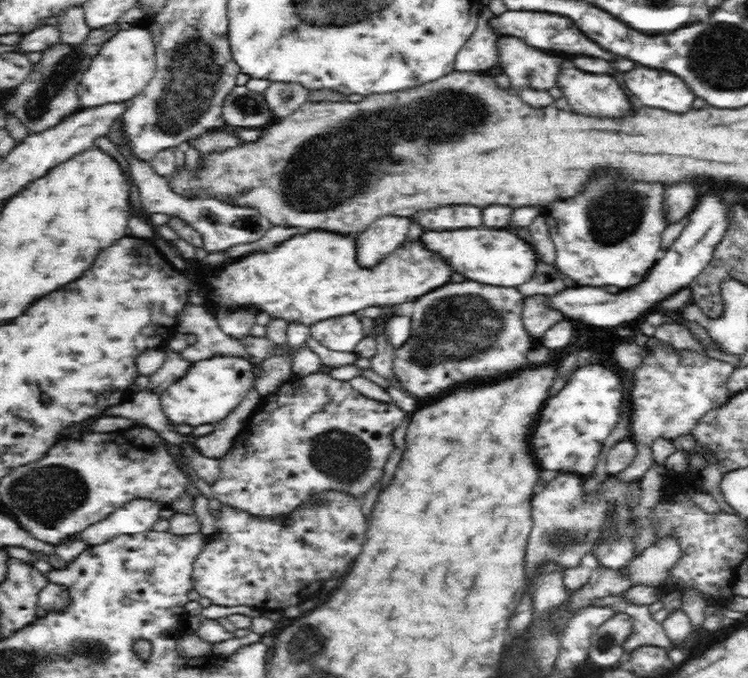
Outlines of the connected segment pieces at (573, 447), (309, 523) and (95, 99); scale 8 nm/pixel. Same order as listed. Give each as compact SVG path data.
M583 366L570 376L568 384L540 408L530 444L534 458L544 470L564 470L564 472L590 477L602 456L606 438L618 426L624 376L604 366Z
M324 493L322 500L322 506L296 510L278 521L252 518L223 506L220 517L216 519L215 532L206 536L207 545L194 563L196 592L210 598L218 606L248 605L262 611L282 611L288 606L300 605L310 596L316 596L316 590L323 586L324 576L330 576L332 572L344 574L348 570L346 566L360 554L364 546L364 534L368 528L361 505L350 497L340 493Z
M141 24L129 30L122 30L102 45L100 52L83 72L77 87L82 106L87 108L130 101L152 80L154 70L156 70L154 37L146 25Z

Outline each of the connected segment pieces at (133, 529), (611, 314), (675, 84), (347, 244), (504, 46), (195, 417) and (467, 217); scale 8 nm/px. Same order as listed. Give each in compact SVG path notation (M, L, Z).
M132 500L105 520L90 524L84 530L78 530L66 538L60 538L56 542L56 546L67 545L68 543L84 543L86 548L92 548L106 544L120 535L148 532L161 519L160 511L161 508L155 506L154 502Z
M708 196L689 214L689 222L675 239L674 244L660 255L644 280L622 294L610 294L604 288L576 287L549 297L551 304L568 316L573 323L584 320L594 326L618 326L628 320L654 310L660 302L672 299L678 290L689 288L692 281L709 265L716 246L726 230L726 209L722 202Z
M636 68L632 72L624 72L622 78L632 96L646 106L670 112L688 112L692 108L694 94L676 74L666 70Z
M314 232L294 236L280 250L250 254L240 262L210 274L204 280L208 298L216 308L264 312L290 324L318 324L336 316L356 314L372 306L394 306L412 302L428 290L448 282L450 270L428 254L420 242L406 242L396 254L374 268L360 268L354 262L354 242L346 236Z
M500 36L496 44L500 72L508 74L514 88L534 86L548 90L554 85L554 76L558 69L558 56L550 56L539 48L530 46L524 40L514 36Z
M218 357L195 362L185 377L161 392L161 407L173 425L202 426L219 423L232 412L255 386L253 362L242 358Z
M448 206L426 212L424 220L418 220L418 214L414 214L412 222L422 226L424 230L454 230L482 226L482 216L480 210L474 206Z

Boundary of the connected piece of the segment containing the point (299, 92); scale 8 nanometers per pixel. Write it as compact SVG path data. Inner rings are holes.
M269 81L268 88L263 90L263 98L272 108L274 116L290 116L310 98L310 90L298 82Z

